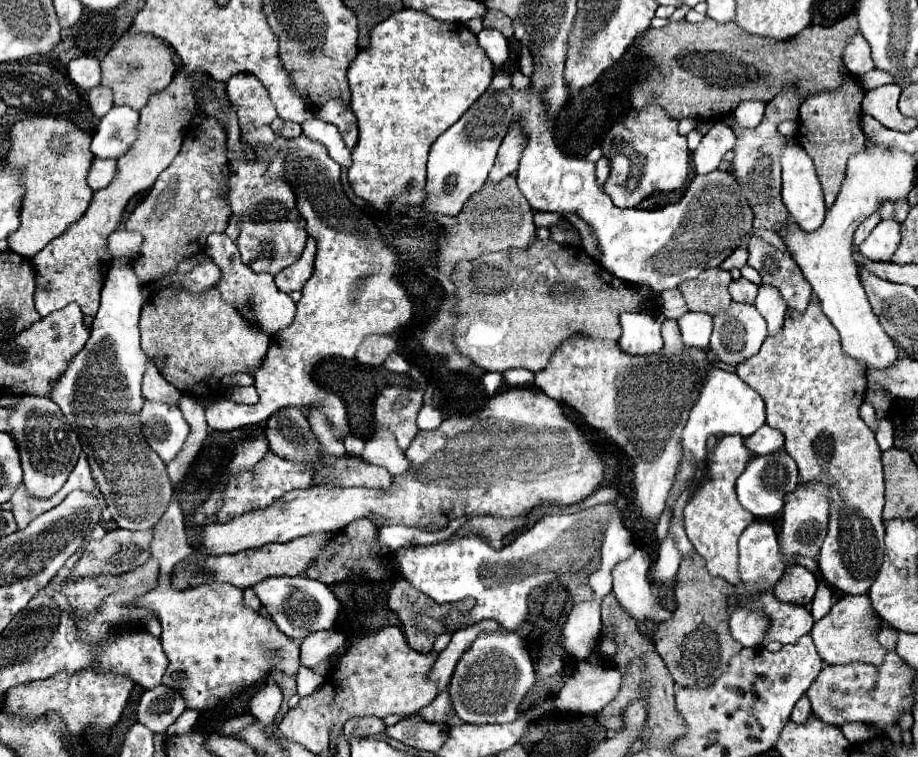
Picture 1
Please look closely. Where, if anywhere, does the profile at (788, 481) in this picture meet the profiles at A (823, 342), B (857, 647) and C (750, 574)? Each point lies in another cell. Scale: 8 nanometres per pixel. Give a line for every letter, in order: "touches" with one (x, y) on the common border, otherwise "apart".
A: touches (795, 464)
B: apart
C: touches (762, 518)

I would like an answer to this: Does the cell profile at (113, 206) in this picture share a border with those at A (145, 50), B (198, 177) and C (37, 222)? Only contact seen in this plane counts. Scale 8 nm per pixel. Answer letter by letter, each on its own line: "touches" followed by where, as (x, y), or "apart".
A: touches (161, 90)
B: touches (169, 163)
C: touches (67, 229)

